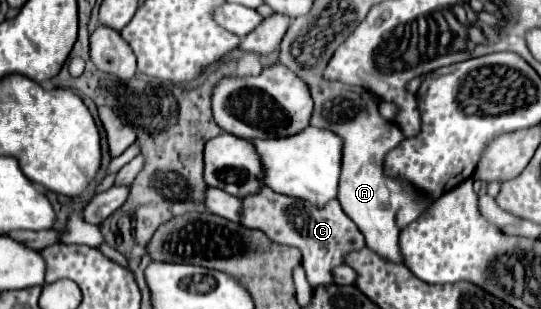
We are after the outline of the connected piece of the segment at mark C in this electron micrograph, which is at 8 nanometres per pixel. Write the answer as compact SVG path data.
M266 186L260 192L242 198L242 218L240 224L246 228L262 230L272 242L294 246L302 252L302 266L306 270L310 286L330 284L332 268L344 262L344 256L352 250L364 248L364 236L356 228L356 224L342 212L338 200L330 200L326 206L318 208L300 198L290 198L278 194Z

